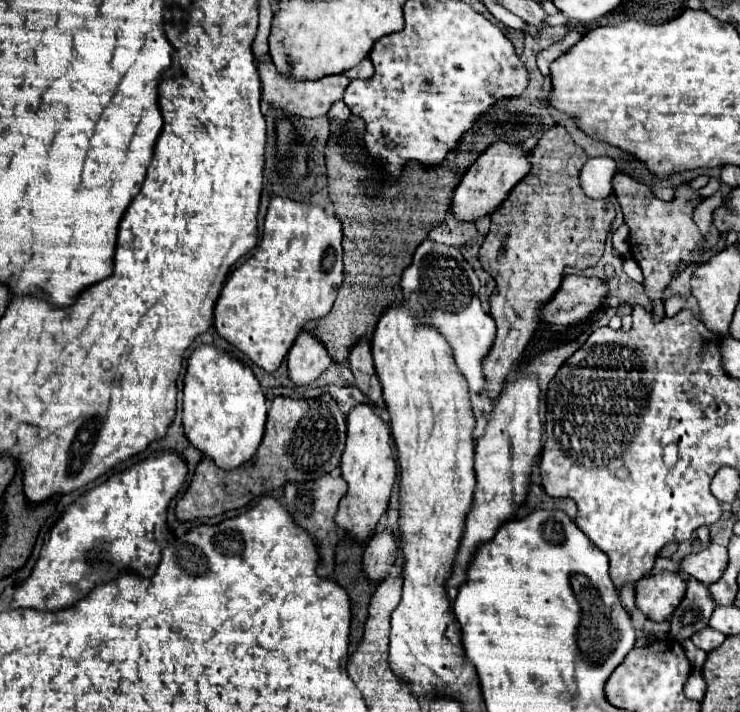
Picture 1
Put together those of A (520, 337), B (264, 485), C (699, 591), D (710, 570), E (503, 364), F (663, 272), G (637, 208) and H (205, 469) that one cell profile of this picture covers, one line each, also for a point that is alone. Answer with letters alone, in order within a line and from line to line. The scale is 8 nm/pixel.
A E
B H
C
D
F G

